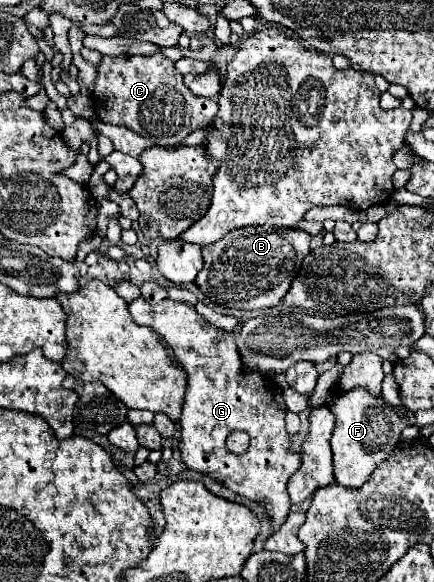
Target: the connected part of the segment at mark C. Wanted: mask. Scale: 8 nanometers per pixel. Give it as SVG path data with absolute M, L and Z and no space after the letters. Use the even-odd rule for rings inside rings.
M160 51L150 57L104 55L96 69L98 79L92 93L96 115L104 123L124 125L160 147L178 145L188 133L206 127L218 111L218 103L214 99L198 97L184 85L174 63Z

